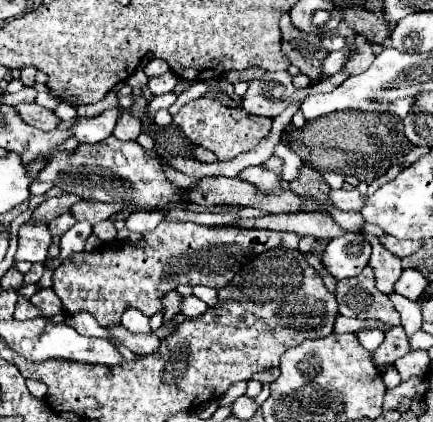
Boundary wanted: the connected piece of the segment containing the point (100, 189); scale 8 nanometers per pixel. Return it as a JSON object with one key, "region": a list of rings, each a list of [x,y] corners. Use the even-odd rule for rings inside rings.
{"region":[[[115,136],[101,144],[83,144],[75,154],[53,156],[39,172],[37,180],[53,182],[63,192],[77,194],[83,200],[95,202],[121,202],[129,210],[167,208],[177,202],[187,202],[187,192],[171,186],[163,174],[163,164],[157,158],[145,156],[137,142],[121,142]]]}

